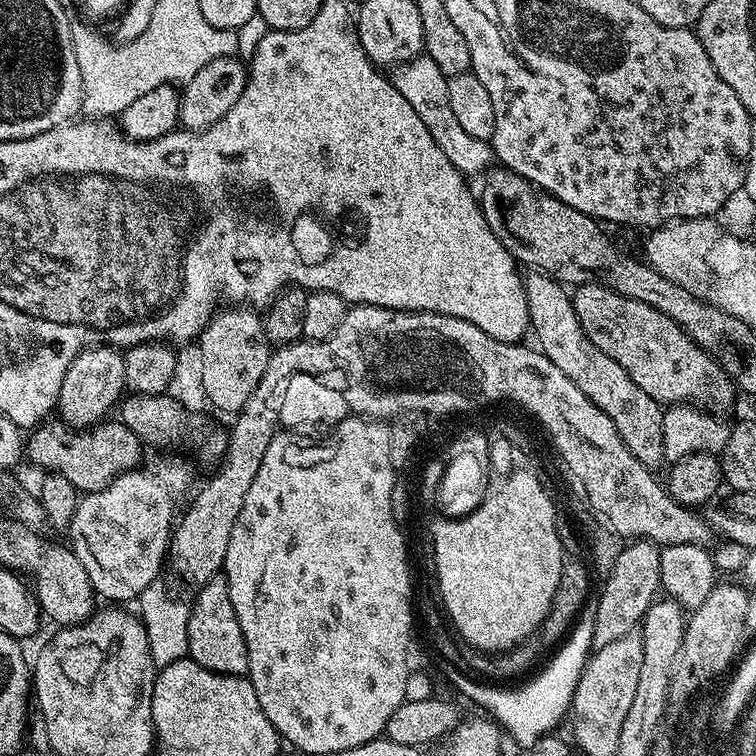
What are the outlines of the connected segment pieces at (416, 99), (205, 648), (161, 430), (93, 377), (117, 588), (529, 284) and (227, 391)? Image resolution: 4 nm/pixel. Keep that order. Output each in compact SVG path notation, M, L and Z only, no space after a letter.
M421 54L404 64L396 65L391 69L390 79L398 94L402 94L402 98L406 98L410 106L414 106L426 130L430 130L430 138L434 138L434 142L442 146L442 154L446 154L446 158L450 158L450 162L454 162L456 169L463 172L465 177L472 178L475 172L487 173L493 167L494 153L491 143L470 138L470 134L466 134L466 130L458 126L454 110L450 110L448 77L442 74L442 70L438 70L438 66L428 55Z
M223 578L208 580L199 585L196 601L188 610L188 656L198 666L227 676L247 676L248 651L242 626L238 626L238 614L230 603L228 582Z
M172 394L125 395L118 404L118 419L145 445L153 444L156 450L168 450L171 449L168 448L171 444L181 444L182 447L189 448L204 464L215 465L224 459L224 453L228 451L228 432L211 424L206 417L199 416L196 412L187 412Z
M106 344L84 348L74 362L70 362L66 378L62 378L60 393L56 395L59 419L70 428L90 428L93 424L101 423L111 413L108 412L111 408L113 411L117 407L125 392L124 352Z
M156 454L148 465L145 463L133 468L131 472L115 476L105 488L87 493L76 505L76 513L66 536L67 539L72 539L70 547L78 562L82 562L86 574L90 574L93 592L97 597L104 599L105 596L108 599L105 601L135 601L151 584L157 583L159 576L156 575L163 564L165 567L166 557L170 552L174 521L178 516L176 504L183 505L186 497L193 491L191 466L180 456L168 455L172 454Z
M535 270L529 271L523 277L524 289L526 290L526 306L528 307L528 322L531 335L536 335L535 343L539 351L544 353L610 422L618 430L622 442L642 462L642 466L653 470L659 469L659 464L665 463L664 459L664 414L665 409L650 394L640 389L634 378L614 362L610 354L602 354L590 338L582 330L578 322L578 314L574 314L572 297L569 289L552 276Z
M248 306L225 307L217 311L208 327L200 333L199 344L200 352L204 355L200 384L204 387L205 398L220 412L239 412L246 406L250 394L254 394L270 355L261 313Z

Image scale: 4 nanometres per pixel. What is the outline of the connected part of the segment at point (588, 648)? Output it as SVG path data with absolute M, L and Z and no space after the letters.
M590 596L571 631L565 637L564 643L556 649L545 666L532 677L525 679L515 686L499 686L478 681L471 675L466 676L450 658L442 658L436 666L453 689L468 698L472 703L484 711L500 728L514 738L517 747L534 745L541 736L551 733L553 728L564 716L569 713L573 700L574 690L582 670L593 652L595 619L598 616L598 598Z

